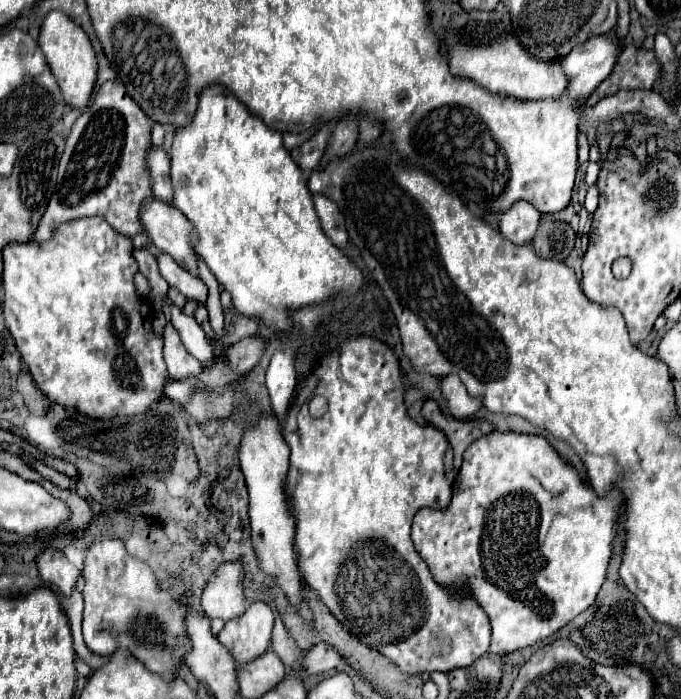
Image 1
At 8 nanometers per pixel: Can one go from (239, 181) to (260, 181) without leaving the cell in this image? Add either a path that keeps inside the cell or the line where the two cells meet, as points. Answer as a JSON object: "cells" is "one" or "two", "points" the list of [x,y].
{"cells":"one","points":[[249,180]]}

